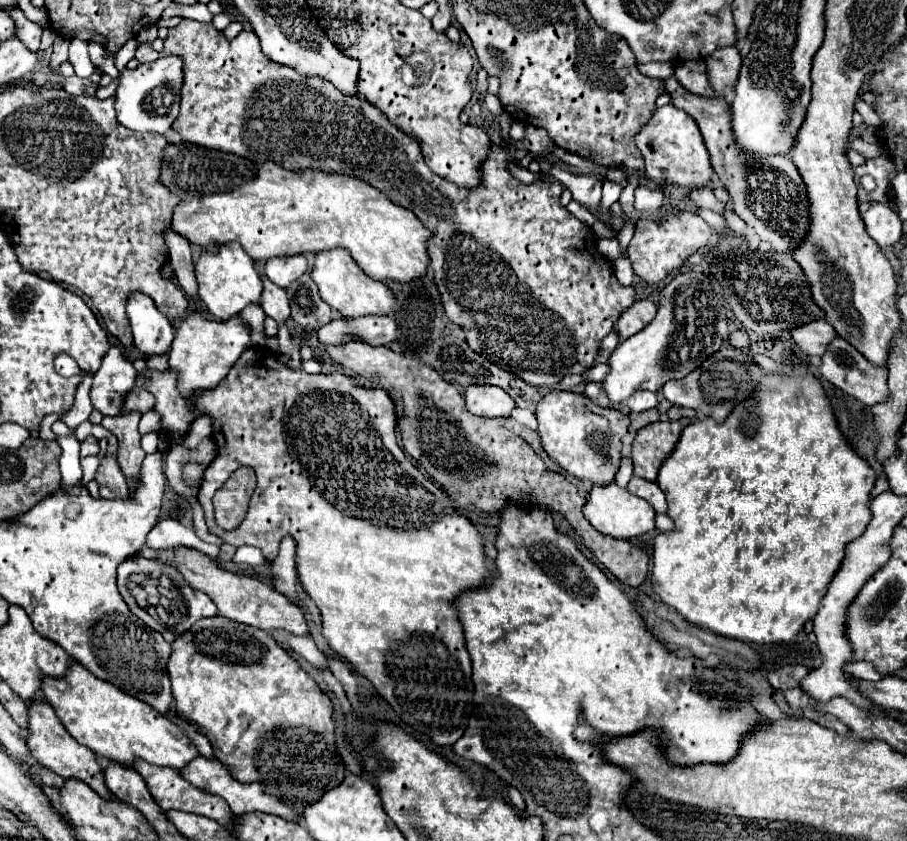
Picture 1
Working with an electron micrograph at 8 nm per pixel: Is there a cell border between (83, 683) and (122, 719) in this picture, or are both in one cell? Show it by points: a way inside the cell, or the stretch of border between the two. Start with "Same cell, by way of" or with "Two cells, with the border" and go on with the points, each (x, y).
Same cell, by way of (100, 722)

